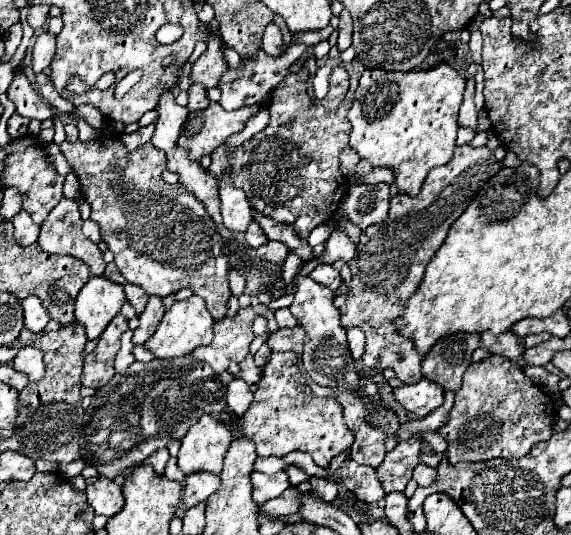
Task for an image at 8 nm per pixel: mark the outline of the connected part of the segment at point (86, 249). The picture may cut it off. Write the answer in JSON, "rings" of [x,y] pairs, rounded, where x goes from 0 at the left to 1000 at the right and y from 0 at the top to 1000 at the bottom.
{"rings":[[[109,372],[70,421],[67,458],[81,473],[126,477],[158,499],[158,514],[182,514],[179,469],[144,439],[144,409],[130,372]]]}

